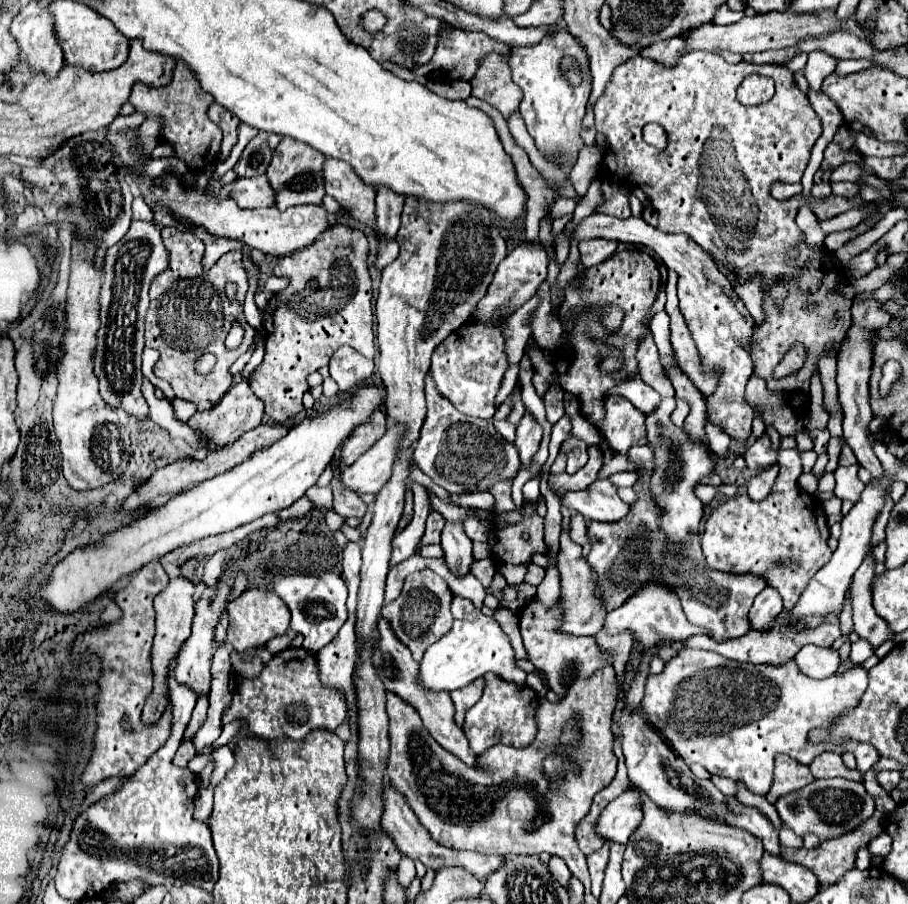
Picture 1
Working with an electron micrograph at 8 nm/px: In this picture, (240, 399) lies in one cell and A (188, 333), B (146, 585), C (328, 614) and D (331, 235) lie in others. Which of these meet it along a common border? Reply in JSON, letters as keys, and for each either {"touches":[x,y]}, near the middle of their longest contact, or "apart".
{"A":{"touches":[218,401]},"B":"apart","C":"apart","D":{"touches":[249,377]}}

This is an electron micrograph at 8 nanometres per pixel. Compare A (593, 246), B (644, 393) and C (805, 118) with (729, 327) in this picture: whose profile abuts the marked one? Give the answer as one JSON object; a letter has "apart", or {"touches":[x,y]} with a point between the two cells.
{"A":{"touches":[600,238]},"B":"apart","C":{"touches":[692,240]}}

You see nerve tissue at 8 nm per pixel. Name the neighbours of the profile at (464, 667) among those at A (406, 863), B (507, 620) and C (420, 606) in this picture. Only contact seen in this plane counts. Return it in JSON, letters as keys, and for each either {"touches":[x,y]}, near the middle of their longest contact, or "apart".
{"A":"apart","B":{"touches":[506,636]},"C":{"touches":[443,634]}}

